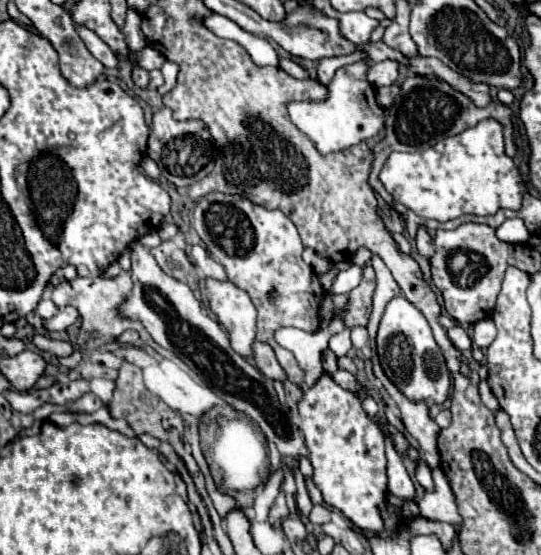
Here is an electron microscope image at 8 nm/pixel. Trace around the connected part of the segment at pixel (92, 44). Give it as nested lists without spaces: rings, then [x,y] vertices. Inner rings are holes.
[[[76,24],[76,32],[78,32],[78,36],[84,40],[84,44],[86,44],[86,48],[92,52],[92,56],[98,58],[106,68],[116,68],[116,66],[118,66],[116,54],[114,54],[90,28]]]

